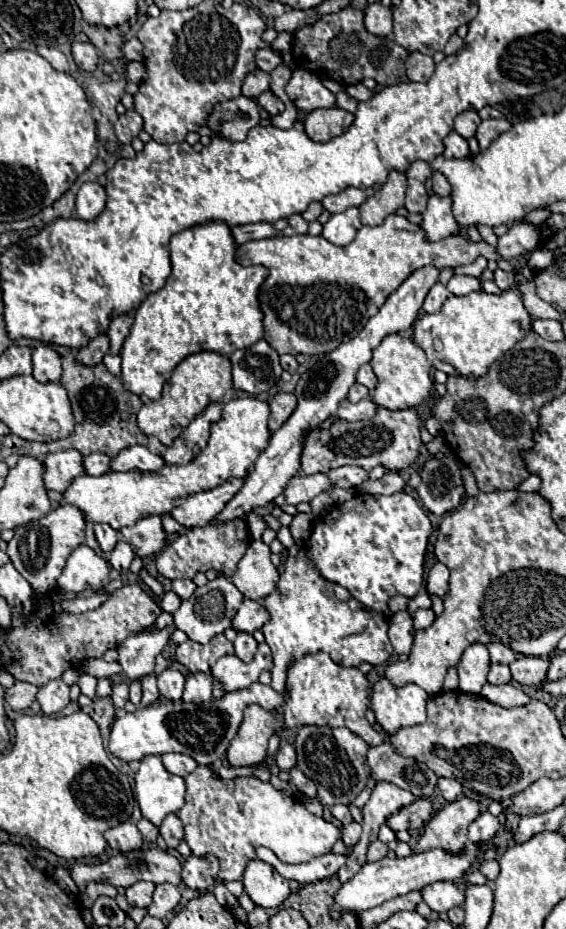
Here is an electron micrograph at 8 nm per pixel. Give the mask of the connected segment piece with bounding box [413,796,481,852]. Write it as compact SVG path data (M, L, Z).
M463 796L453 802L447 802L425 826L423 836L419 838L415 852L445 848L449 852L459 852L467 842L467 828L479 816L479 802Z

